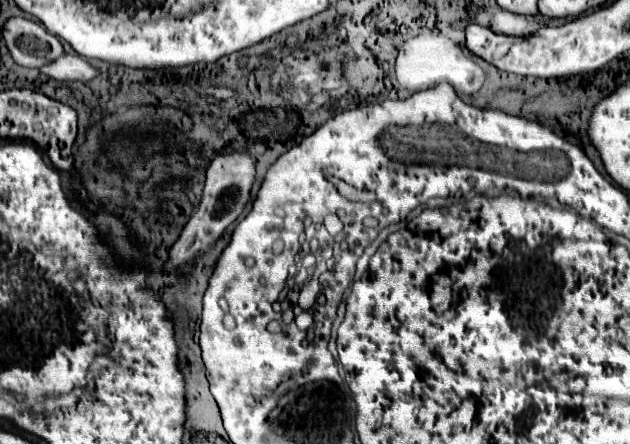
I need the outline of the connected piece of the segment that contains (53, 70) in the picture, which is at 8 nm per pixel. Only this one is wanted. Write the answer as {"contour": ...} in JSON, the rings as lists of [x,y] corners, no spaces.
{"contour":[[[66,54],[62,58],[58,58],[56,62],[48,64],[46,68],[40,68],[40,72],[48,74],[54,80],[72,80],[72,82],[90,82],[94,78],[100,76],[100,70],[92,64],[88,64],[88,60],[84,60],[78,54]]]}

